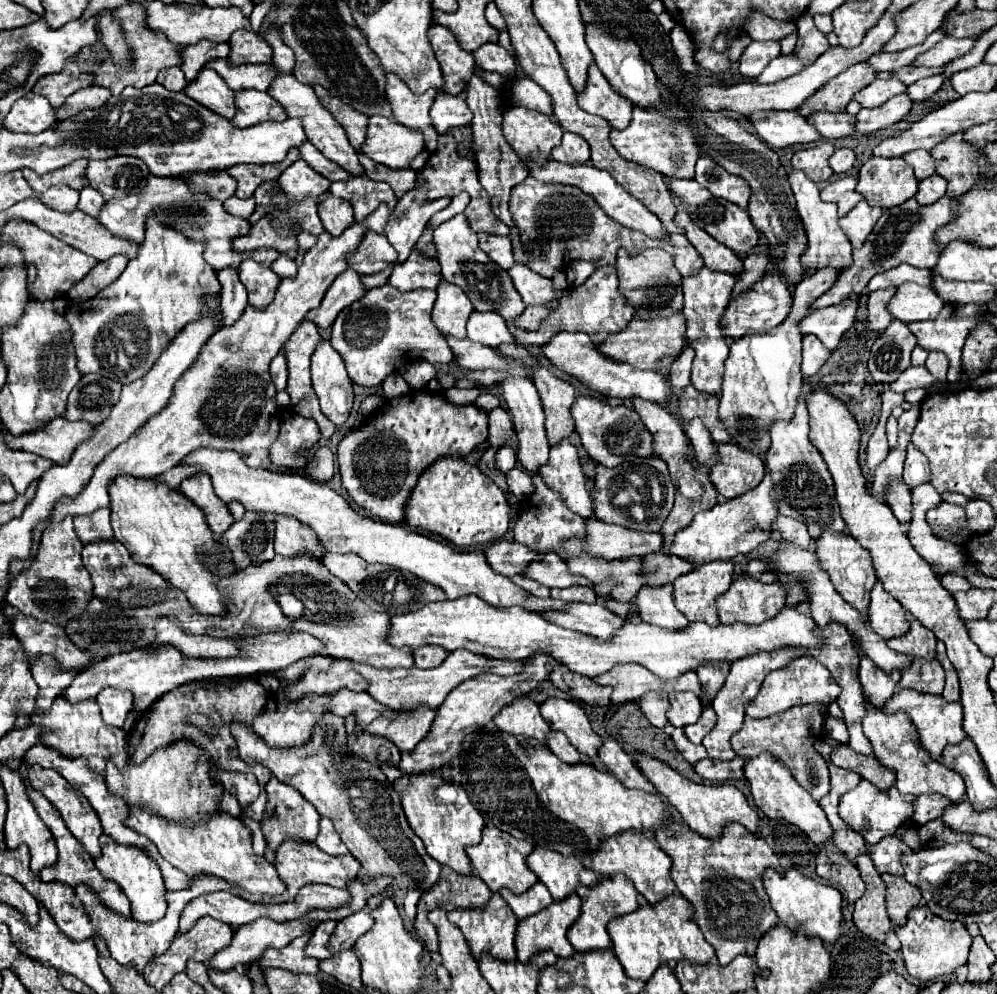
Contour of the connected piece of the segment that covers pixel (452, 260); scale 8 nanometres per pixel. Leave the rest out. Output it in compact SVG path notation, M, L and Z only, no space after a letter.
M456 214L452 220L440 224L432 232L434 232L436 258L442 266L444 280L448 280L452 284L458 284L466 292L466 296L472 300L476 310L496 312L502 318L506 318L508 324L514 322L514 318L524 312L526 304L520 300L520 296L516 296L516 290L512 286L512 280L510 280L508 272L502 270L500 266L492 264L492 260L480 250L478 234L472 232L472 228L468 224L468 218L464 218L462 214Z

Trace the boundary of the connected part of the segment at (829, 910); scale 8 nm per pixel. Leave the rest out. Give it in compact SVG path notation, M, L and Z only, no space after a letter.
M774 870L764 872L764 888L770 898L772 908L776 910L780 922L796 932L804 932L808 938L820 938L826 944L836 944L842 936L842 894L826 884L814 882L802 876L798 870L788 870L786 874L778 874Z

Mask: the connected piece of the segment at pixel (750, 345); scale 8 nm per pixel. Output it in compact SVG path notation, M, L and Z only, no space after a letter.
M824 266L796 284L792 292L792 310L788 318L778 324L776 328L764 334L744 334L742 338L734 340L730 346L730 354L726 358L724 368L724 382L720 394L720 418L726 422L732 440L738 442L742 448L764 454L770 446L768 426L774 420L790 420L796 410L796 398L802 390L802 334L798 330L798 322L806 316L806 308L818 296L834 286L838 280L838 270L832 266Z

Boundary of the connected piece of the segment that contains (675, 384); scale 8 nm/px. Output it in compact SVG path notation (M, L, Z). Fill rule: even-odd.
M688 346L672 364L670 368L670 384L674 392L682 392L688 384L690 384L690 368L692 368L692 360L694 360L694 350Z

